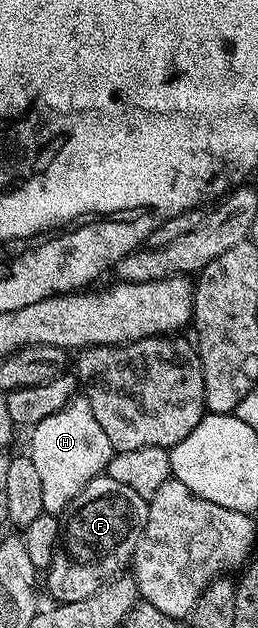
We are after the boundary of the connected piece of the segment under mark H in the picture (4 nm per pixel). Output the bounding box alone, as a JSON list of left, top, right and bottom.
[30,394,114,514]

